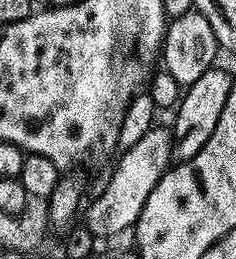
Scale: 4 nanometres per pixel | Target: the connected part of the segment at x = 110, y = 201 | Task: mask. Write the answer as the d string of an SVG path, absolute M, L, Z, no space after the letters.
M154 125L135 145L120 152L121 160L109 179L109 184L101 191L101 196L89 207L87 229L95 237L101 235L121 235L125 230L136 228L139 213L151 197L151 189L165 176L173 159L173 133L168 126Z

